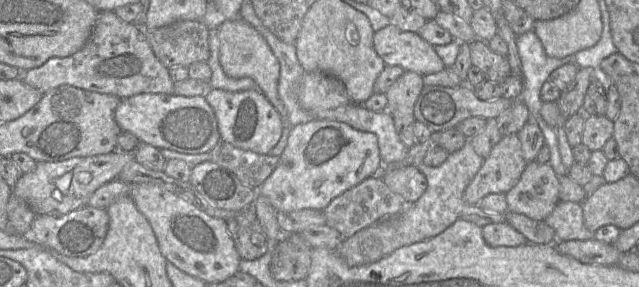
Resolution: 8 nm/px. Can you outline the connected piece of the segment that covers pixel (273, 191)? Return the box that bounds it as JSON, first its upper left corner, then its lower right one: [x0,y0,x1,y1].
[256,120,383,212]

